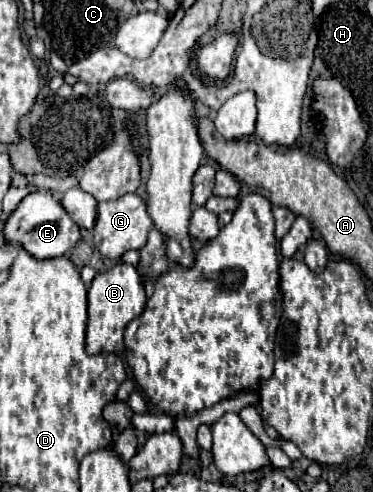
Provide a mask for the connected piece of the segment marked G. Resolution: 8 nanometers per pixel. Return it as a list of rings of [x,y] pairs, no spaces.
[[[127,193],[115,201],[97,205],[97,219],[93,227],[93,241],[103,257],[119,259],[129,249],[141,249],[147,243],[147,233],[153,229],[153,221],[147,215],[147,205],[137,193]]]

